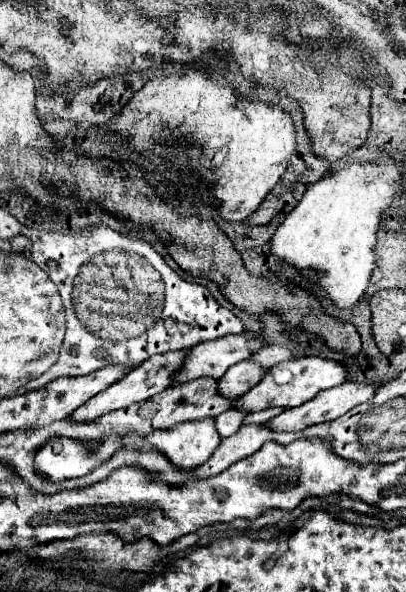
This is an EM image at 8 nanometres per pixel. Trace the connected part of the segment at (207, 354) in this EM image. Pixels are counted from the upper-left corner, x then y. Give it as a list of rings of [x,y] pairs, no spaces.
[[[243,331],[239,335],[225,335],[213,341],[203,341],[189,351],[185,365],[175,375],[175,381],[183,383],[203,375],[219,379],[231,365],[249,359],[261,347],[265,347],[265,341],[249,331]]]

